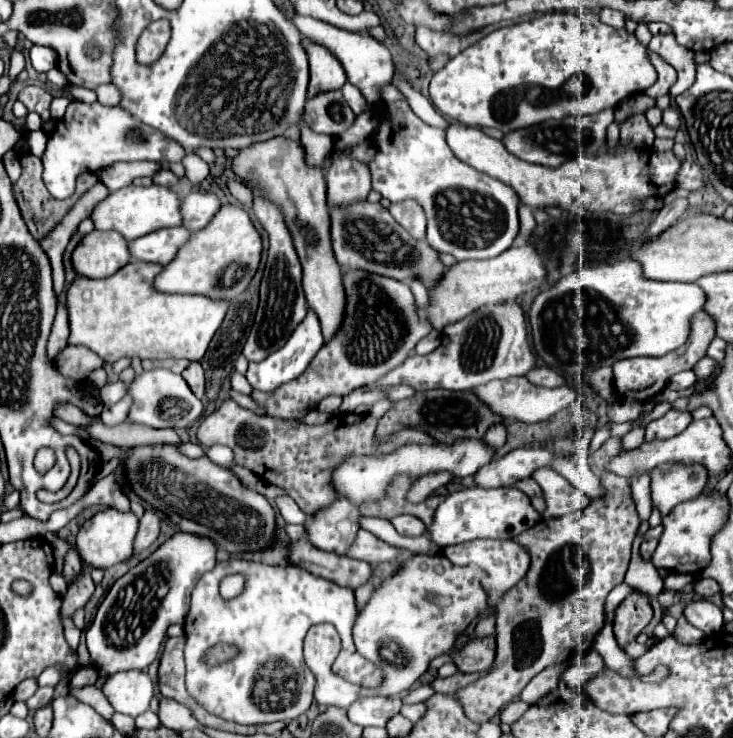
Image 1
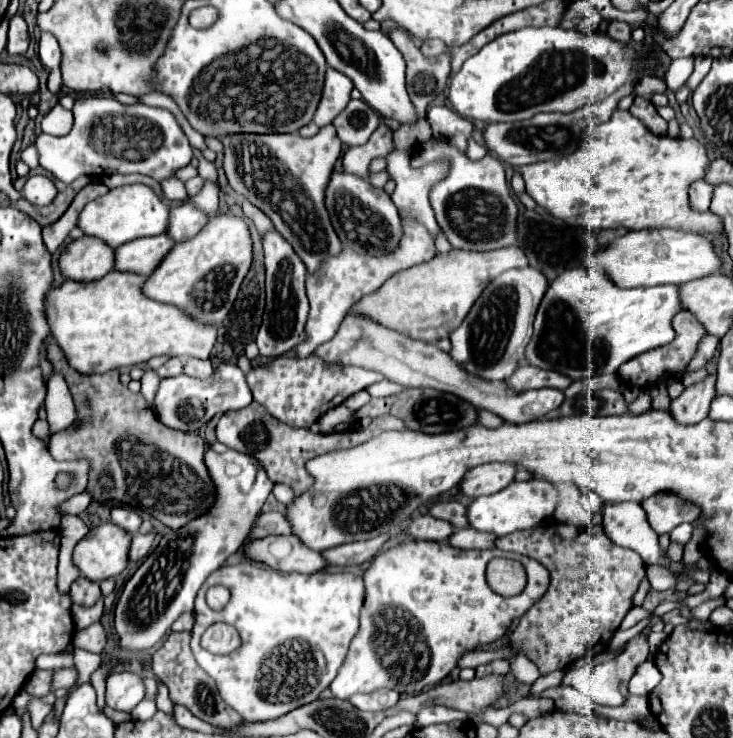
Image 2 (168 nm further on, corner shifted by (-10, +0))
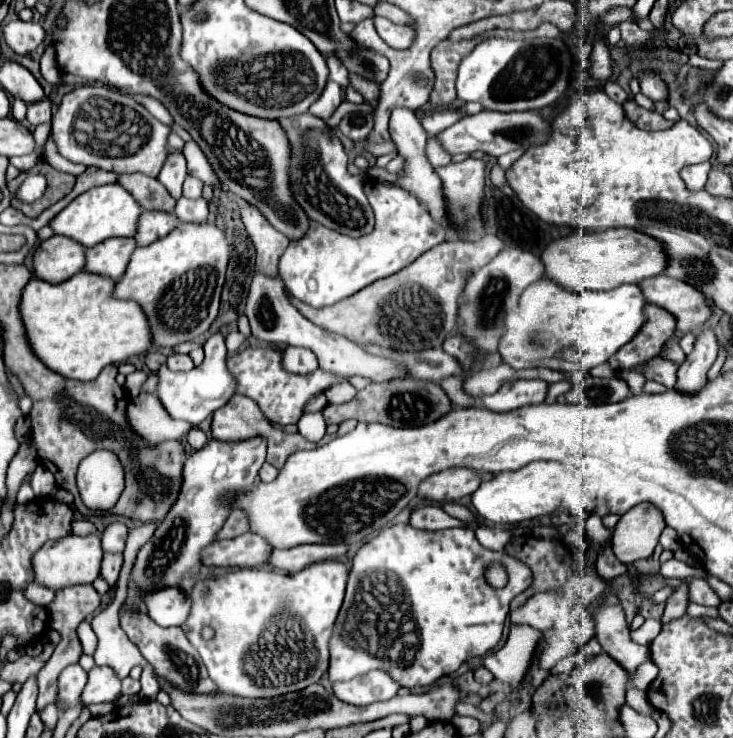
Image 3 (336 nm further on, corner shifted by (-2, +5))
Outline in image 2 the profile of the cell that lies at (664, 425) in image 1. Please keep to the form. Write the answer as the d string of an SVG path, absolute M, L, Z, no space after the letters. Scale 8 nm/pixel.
M708 374L704 380L688 386L678 398L672 400L670 412L680 424L696 424L708 416L710 402L716 396L716 374Z

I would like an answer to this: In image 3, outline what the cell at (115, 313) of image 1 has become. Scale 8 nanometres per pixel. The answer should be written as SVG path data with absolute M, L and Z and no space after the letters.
M90 271L76 273L72 279L64 283L48 283L42 279L30 279L22 293L22 317L26 321L26 333L30 333L30 341L34 341L34 349L38 349L38 357L46 361L56 373L62 373L68 379L92 381L98 377L100 369L114 363L126 363L132 355L148 353L154 347L152 331L144 309L136 301L116 299L112 295L116 281L110 277L102 277Z

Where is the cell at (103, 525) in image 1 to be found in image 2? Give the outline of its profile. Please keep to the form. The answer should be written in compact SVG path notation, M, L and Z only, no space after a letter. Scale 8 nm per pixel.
M110 522L102 524L76 544L72 562L86 580L102 582L114 578L128 564L130 540L132 538L122 528Z

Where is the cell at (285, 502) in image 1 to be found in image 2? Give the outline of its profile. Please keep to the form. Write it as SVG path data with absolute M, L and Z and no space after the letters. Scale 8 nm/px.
M276 484L274 494L276 494L276 500L280 500L282 504L290 504L294 500L294 492L286 484Z

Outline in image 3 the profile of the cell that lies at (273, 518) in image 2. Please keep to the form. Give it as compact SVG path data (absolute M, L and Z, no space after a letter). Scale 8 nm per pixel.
M238 509L238 511L234 511L234 513L228 517L228 521L226 521L226 525L222 527L222 533L218 535L218 539L236 537L236 535L242 535L242 533L246 533L246 531L250 531L248 515L246 515L246 511Z

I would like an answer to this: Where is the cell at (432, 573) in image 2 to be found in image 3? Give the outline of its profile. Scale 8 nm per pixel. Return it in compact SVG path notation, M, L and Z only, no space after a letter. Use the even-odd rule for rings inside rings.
M392 525L384 531L380 531L374 539L370 539L366 545L362 545L358 549L358 553L354 555L354 565L352 565L352 571L350 571L350 579L348 579L348 587L346 587L346 599L344 599L344 605L338 613L338 621L334 625L334 637L330 639L330 669L328 669L328 679L330 683L334 681L350 681L350 679L356 679L368 671L374 671L374 669L382 669L386 671L396 683L400 683L402 687L428 687L432 685L434 681L438 681L442 675L446 673L454 673L464 661L472 659L472 657L484 657L490 649L494 649L502 637L502 629L504 629L504 623L506 623L506 617L510 613L510 601L524 593L530 585L532 585L532 569L522 563L520 559L508 555L506 551L490 551L490 549L484 549L482 545L478 545L476 537L474 537L474 531L468 529L468 527L456 527L456 529L444 529L444 531L438 531L438 533L430 533L430 531L418 531L410 525ZM494 561L500 561L506 571L508 571L508 585L504 589L494 589L490 587L486 581L484 581L484 569L486 565L494 563Z

